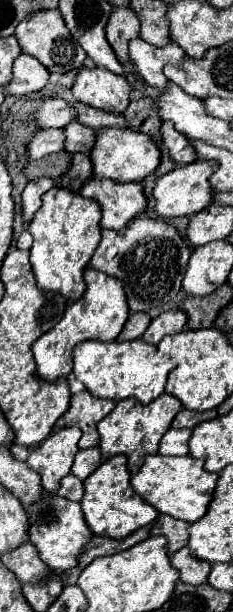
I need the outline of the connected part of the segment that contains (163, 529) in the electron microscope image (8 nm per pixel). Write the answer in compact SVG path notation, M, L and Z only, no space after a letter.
M161 514L151 528L151 534L155 536L165 536L169 540L169 554L175 554L179 548L183 548L189 542L189 524L183 520L175 520L171 516Z

